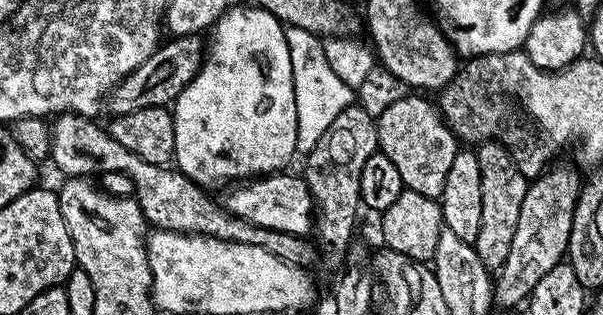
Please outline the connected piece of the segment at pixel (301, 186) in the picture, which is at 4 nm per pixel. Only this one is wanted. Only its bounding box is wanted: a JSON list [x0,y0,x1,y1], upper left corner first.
[222,172,314,237]

